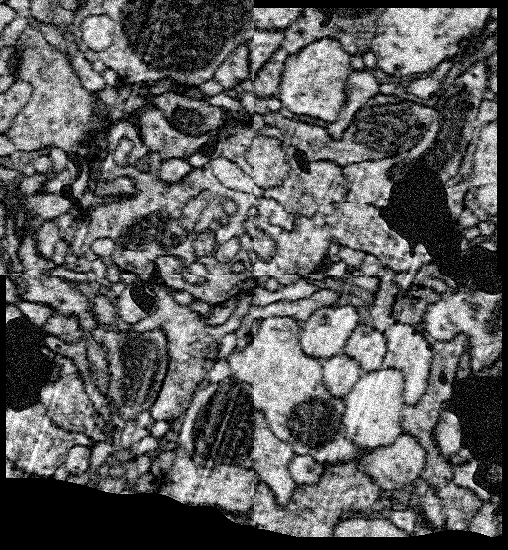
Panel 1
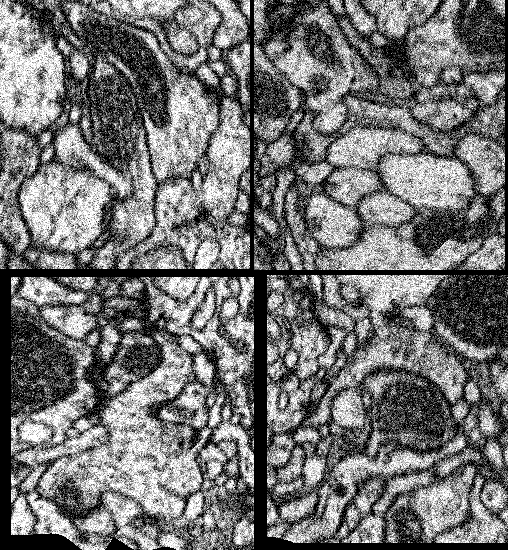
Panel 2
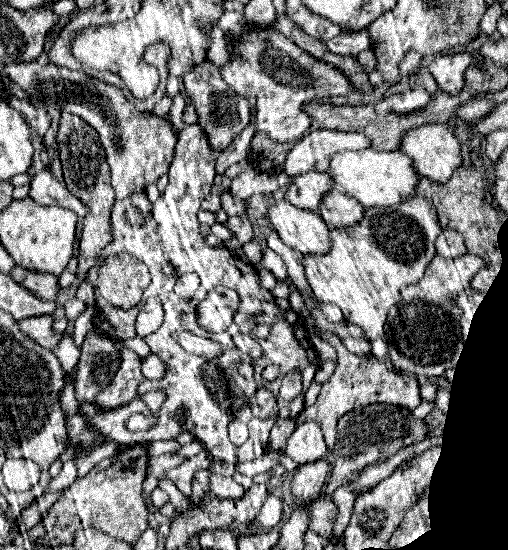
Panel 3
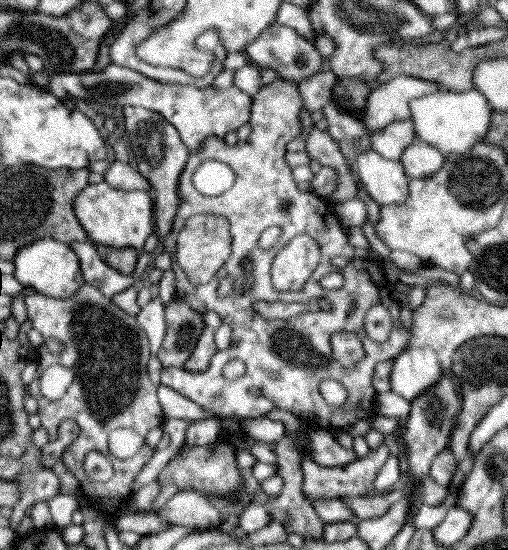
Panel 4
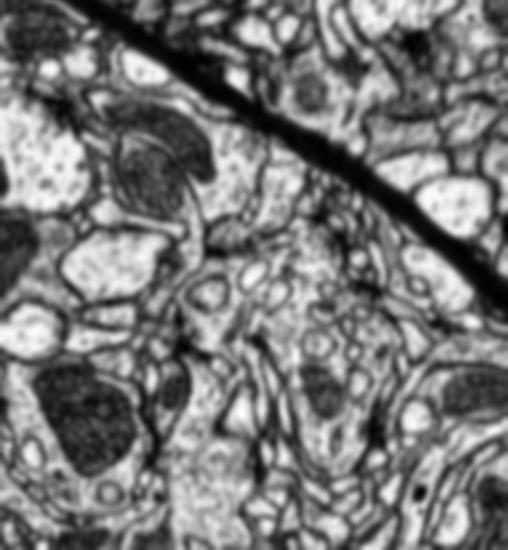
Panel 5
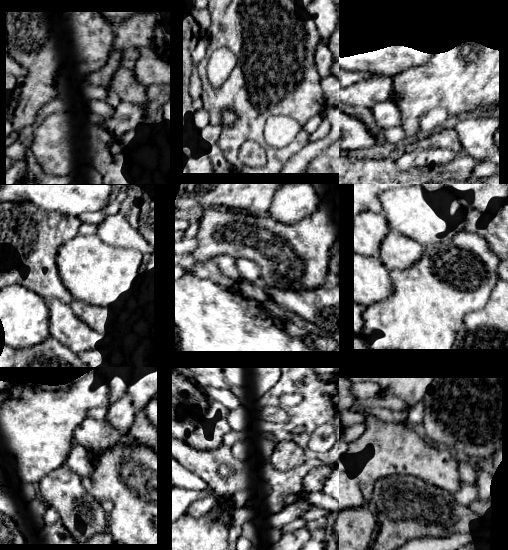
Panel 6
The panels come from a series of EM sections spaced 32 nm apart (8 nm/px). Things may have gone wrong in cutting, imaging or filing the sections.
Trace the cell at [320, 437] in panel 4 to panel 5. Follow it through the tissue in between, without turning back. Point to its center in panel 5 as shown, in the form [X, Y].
[345, 504]

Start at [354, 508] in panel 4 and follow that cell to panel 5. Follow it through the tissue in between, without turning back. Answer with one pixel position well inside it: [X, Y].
[376, 543]

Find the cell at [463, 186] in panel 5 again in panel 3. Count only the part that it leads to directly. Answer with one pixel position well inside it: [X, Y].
[381, 178]

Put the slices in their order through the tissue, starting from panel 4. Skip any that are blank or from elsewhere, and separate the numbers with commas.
4, 6, 3, 1, 2, 5

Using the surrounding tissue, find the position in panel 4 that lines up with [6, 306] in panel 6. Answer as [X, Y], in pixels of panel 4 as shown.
[43, 259]

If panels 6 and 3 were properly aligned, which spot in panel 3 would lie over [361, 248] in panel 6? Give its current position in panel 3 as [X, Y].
[296, 201]

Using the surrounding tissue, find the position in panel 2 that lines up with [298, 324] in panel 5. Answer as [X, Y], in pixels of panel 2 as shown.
[247, 341]

